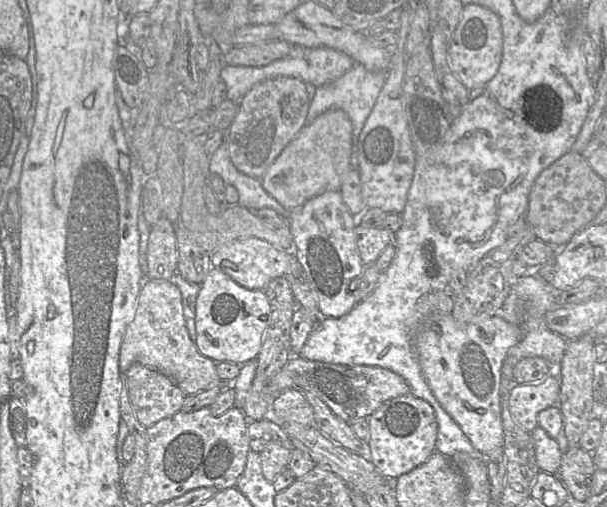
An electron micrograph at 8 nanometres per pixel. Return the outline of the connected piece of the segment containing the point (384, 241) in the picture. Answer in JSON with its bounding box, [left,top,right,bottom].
[355,227,393,266]

